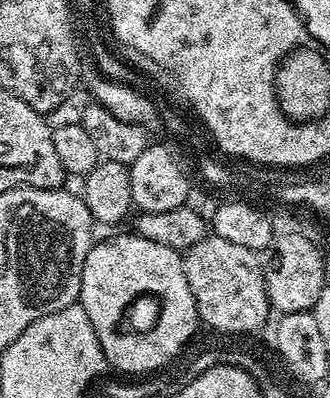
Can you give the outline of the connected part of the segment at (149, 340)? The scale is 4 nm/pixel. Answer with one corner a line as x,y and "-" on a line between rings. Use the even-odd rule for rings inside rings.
128,233
128,235
111,235
108,239
92,242
89,253
85,257
85,269
81,273
81,289
79,304
85,309
89,321
93,325
93,333
97,333
97,341
103,350
103,358
108,364
116,367
116,372
127,377
143,377
146,371
155,371
163,367
191,338
201,324
193,293
189,289
189,281
185,277
183,255
169,249
169,245
157,245
157,241
149,241
145,237
-
151,294
159,299
159,316
148,331
138,331
126,323
127,306
142,295

